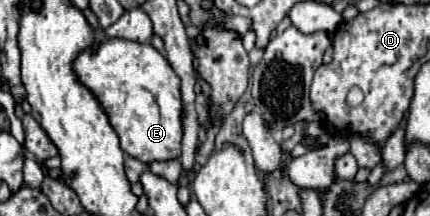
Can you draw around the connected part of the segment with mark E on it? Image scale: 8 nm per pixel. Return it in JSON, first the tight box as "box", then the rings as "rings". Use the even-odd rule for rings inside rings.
{"box":[73,38,183,164],"rings":[[[109,38],[83,50],[75,58],[73,70],[103,106],[125,154],[145,164],[179,160],[183,138],[181,80],[151,44]]]}

